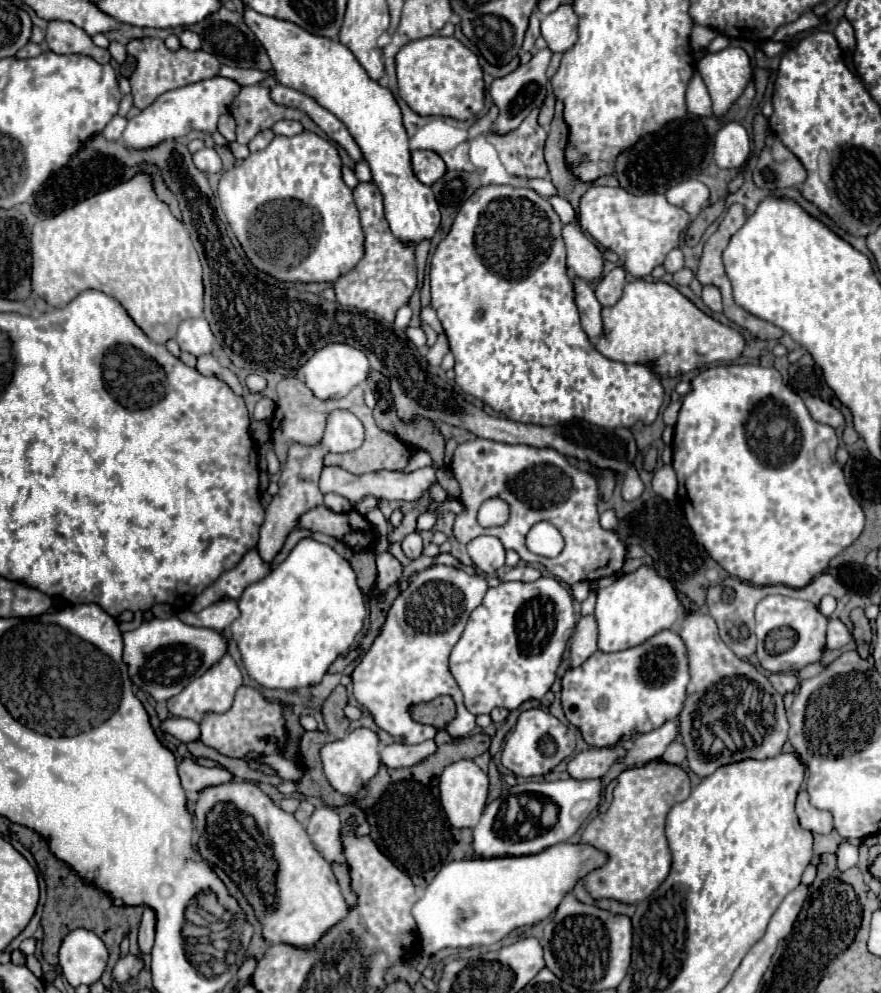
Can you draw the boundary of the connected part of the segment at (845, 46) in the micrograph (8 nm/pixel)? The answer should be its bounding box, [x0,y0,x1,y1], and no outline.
[833,20,855,54]

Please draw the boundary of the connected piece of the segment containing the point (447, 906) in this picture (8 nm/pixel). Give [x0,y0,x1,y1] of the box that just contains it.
[413,842,605,954]

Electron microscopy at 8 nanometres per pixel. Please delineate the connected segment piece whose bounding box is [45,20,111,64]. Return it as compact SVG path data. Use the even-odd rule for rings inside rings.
M49 22L45 42L47 48L55 54L85 54L97 60L99 64L107 64L111 60L109 50L95 46L91 36L87 36L81 28L71 22Z

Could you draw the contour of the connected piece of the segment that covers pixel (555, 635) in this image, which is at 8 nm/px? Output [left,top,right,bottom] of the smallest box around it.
[449,578,573,716]

